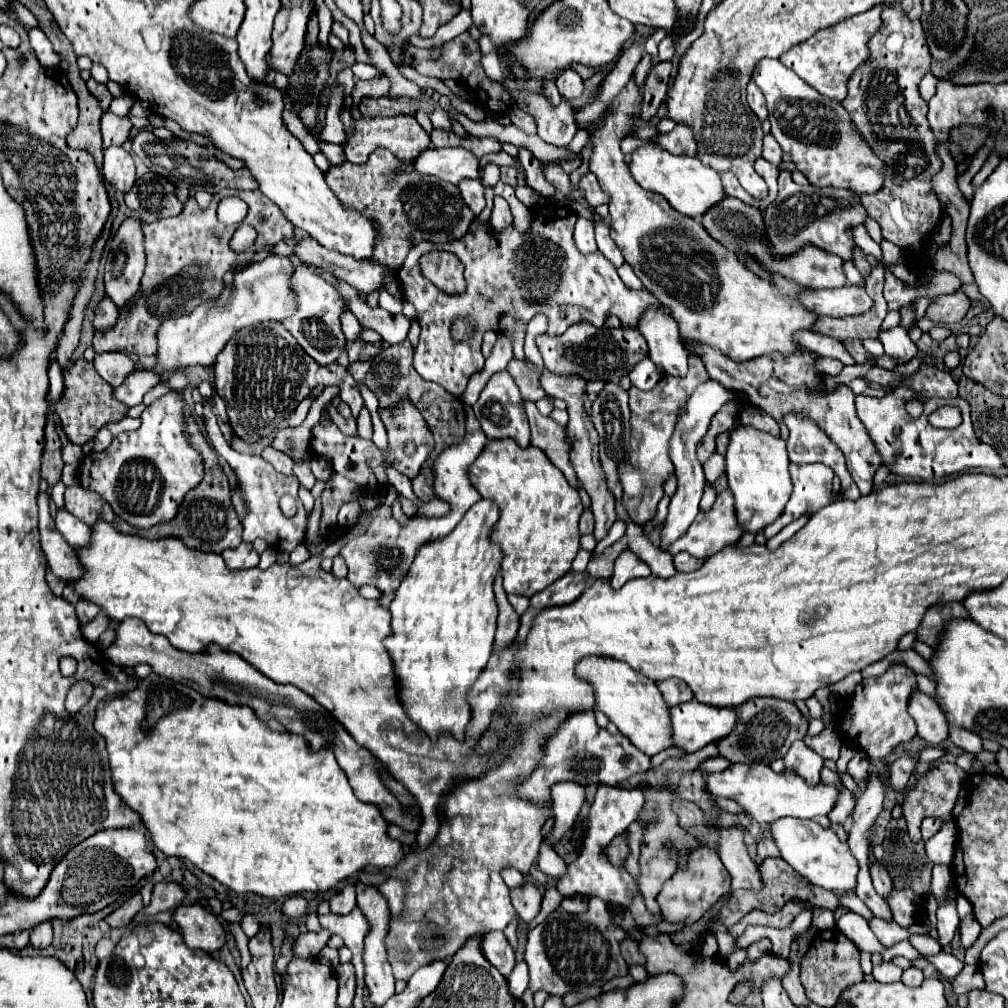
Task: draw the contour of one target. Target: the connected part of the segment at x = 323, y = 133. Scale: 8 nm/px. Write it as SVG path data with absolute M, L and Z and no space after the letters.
M336 85L329 95L327 101L327 117L323 129L317 133L319 141L325 143L335 143L335 145L345 145L347 143L347 131L341 121L341 109L343 109L343 87Z

